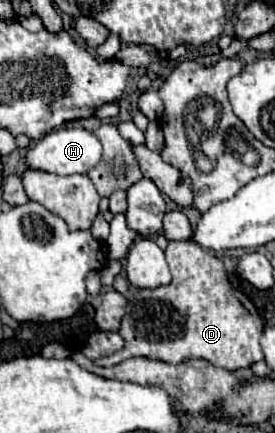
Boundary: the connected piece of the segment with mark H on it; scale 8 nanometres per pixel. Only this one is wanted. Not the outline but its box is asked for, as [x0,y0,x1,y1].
[24,127,102,175]

